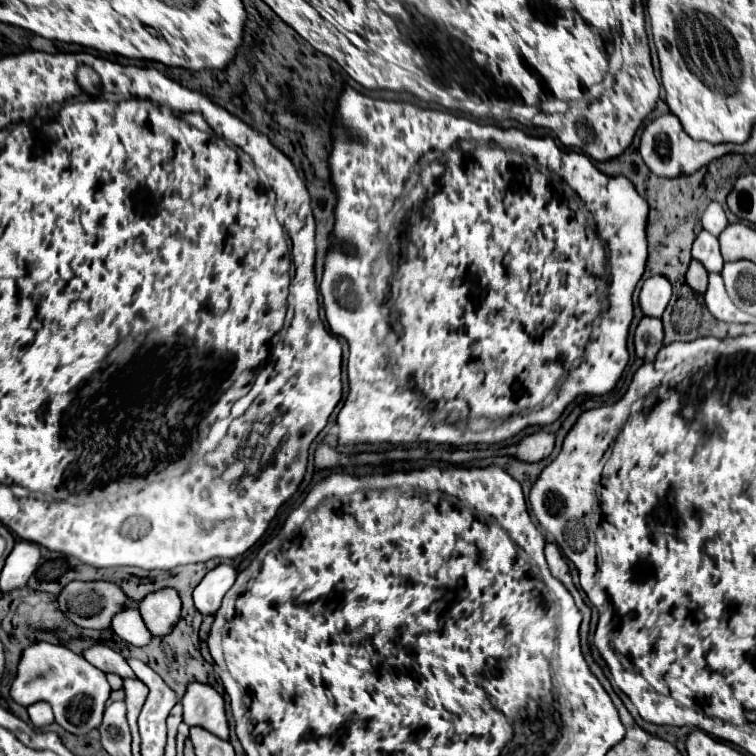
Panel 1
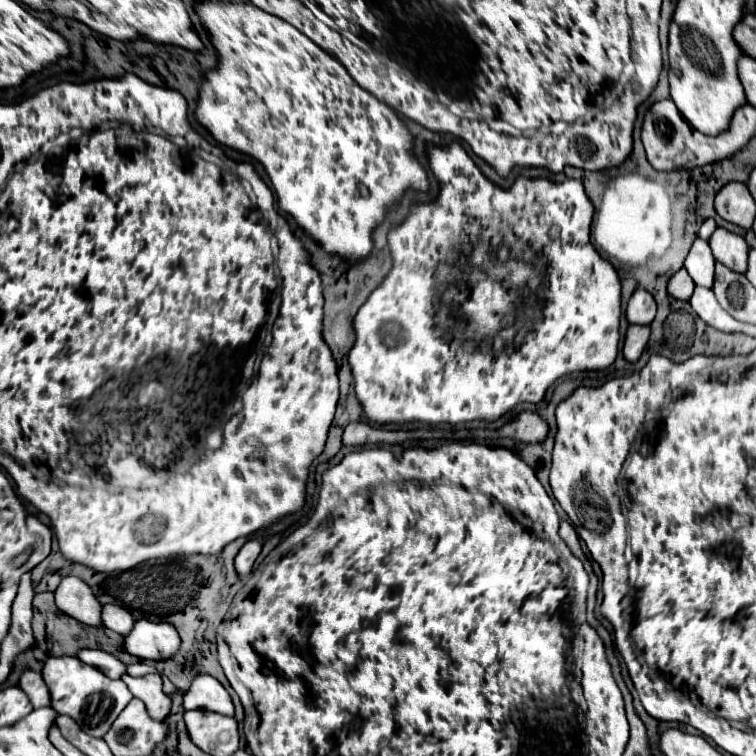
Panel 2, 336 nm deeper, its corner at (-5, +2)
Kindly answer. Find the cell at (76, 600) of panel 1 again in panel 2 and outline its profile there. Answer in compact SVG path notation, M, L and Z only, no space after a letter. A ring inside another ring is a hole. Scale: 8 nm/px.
M64 578L56 590L56 606L88 626L100 626L102 604L92 594L90 586L80 578Z

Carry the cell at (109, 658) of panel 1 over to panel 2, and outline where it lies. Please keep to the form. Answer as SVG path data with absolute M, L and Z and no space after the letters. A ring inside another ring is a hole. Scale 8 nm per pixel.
M80 650L76 656L82 662L102 670L108 678L120 678L126 672L126 666L116 656L112 656L108 652L102 652L102 650Z

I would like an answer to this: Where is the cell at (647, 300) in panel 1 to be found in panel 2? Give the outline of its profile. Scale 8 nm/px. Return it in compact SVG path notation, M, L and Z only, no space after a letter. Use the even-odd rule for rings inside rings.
M644 288L636 290L632 294L632 298L628 300L628 306L626 306L626 320L630 324L650 324L656 316L656 302L652 298L650 292L646 292Z

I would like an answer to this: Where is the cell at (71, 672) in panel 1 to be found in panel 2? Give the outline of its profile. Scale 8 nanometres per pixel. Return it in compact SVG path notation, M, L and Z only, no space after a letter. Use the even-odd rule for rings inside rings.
M60 656L60 658L48 658L42 668L42 678L52 694L52 708L58 714L66 714L72 720L78 722L78 726L96 738L102 738L118 714L130 704L132 696L130 690L122 680L110 680L94 666L88 666L80 662L74 656Z

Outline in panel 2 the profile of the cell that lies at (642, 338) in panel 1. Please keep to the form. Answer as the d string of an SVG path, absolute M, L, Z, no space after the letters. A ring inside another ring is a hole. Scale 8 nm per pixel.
M628 326L626 330L626 340L624 340L624 358L628 362L636 362L648 342L650 336L650 326Z

